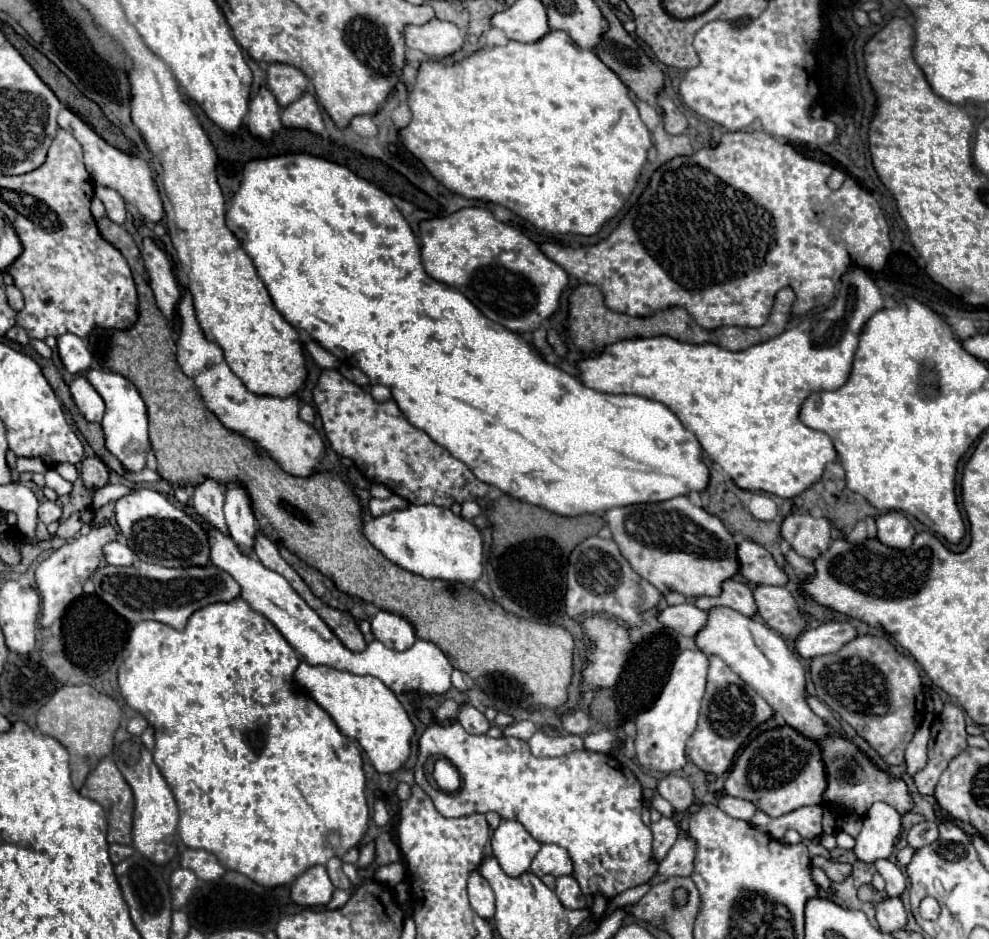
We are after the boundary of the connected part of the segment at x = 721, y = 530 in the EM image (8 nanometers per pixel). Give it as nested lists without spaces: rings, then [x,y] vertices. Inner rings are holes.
[[[686,496],[660,504],[612,508],[604,514],[622,556],[662,594],[680,592],[684,598],[720,596],[720,584],[738,574],[736,540],[720,518],[694,506]]]

